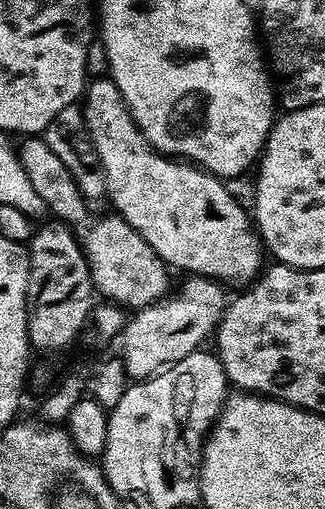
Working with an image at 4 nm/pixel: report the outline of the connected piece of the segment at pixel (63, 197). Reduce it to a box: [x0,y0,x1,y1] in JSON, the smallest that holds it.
[16,138,171,309]

